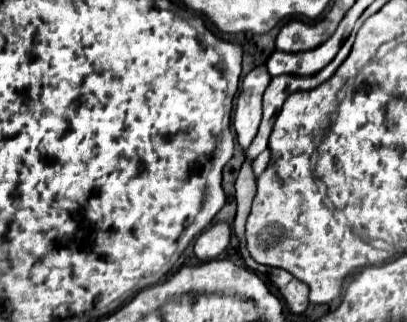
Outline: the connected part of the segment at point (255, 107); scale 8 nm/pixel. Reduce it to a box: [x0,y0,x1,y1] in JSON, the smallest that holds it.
[234,65,270,149]

